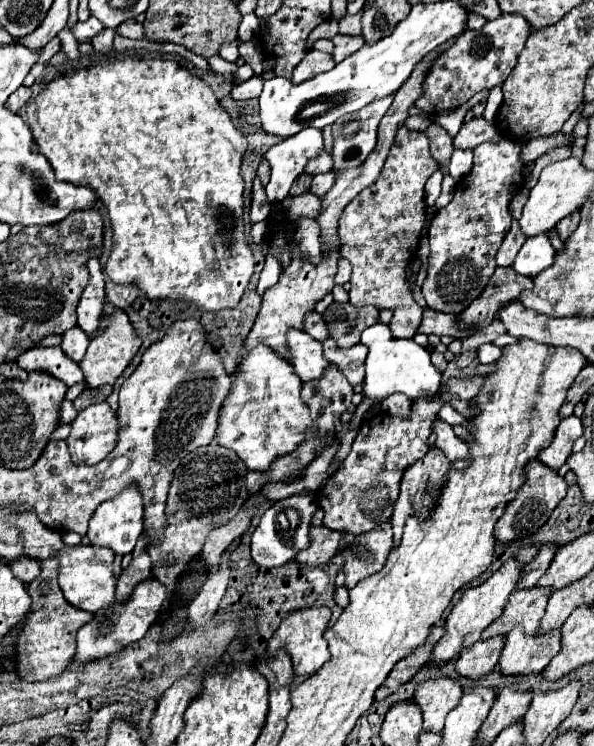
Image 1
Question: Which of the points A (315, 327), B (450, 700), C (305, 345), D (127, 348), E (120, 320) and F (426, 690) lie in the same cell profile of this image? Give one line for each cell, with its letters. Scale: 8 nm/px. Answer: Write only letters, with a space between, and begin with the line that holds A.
A
B F
C
D E

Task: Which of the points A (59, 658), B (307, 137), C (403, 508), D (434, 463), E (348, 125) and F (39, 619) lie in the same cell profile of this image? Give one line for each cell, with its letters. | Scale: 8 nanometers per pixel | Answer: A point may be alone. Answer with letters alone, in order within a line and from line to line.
A F
B
C D
E

